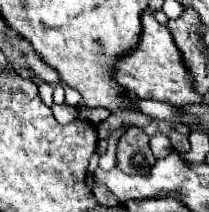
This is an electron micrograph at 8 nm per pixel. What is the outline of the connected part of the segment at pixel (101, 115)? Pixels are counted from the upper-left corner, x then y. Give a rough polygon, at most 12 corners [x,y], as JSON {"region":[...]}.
{"region":[[79,108],[79,119],[98,125],[112,112],[106,108]]}

